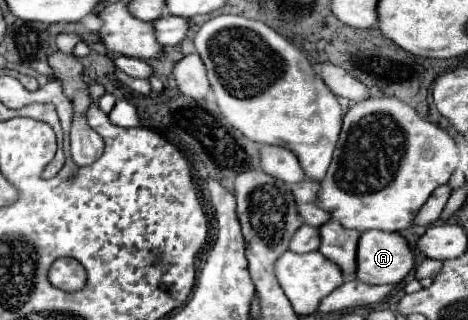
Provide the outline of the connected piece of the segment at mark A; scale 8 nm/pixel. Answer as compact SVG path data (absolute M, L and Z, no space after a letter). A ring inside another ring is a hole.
M364 231L358 241L356 251L356 273L354 277L368 285L398 285L414 267L414 253L408 247L408 241L398 233L386 231Z

